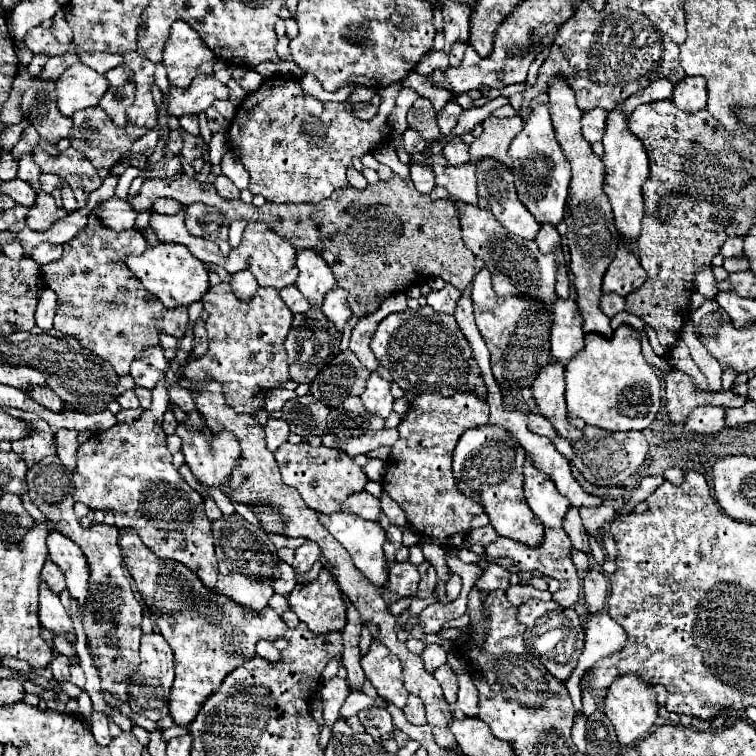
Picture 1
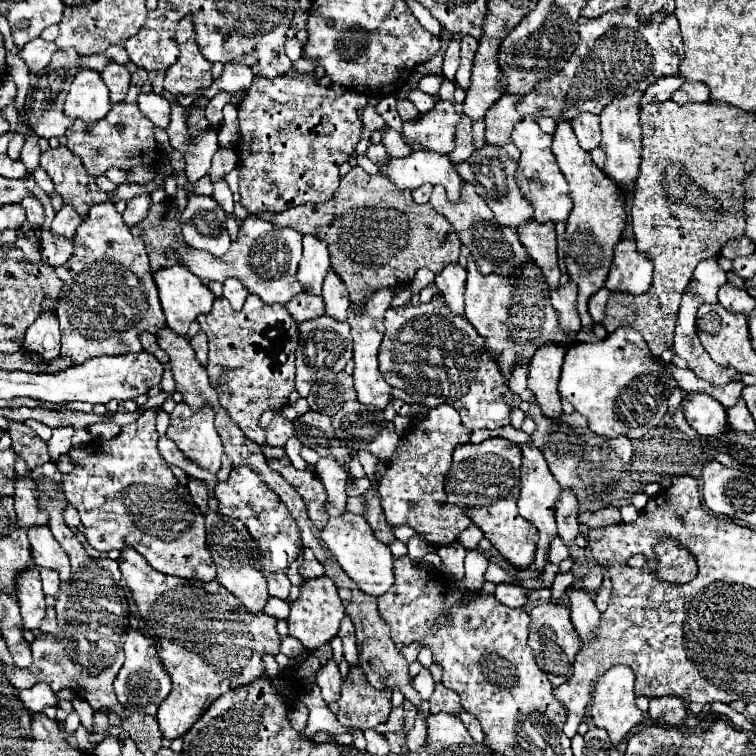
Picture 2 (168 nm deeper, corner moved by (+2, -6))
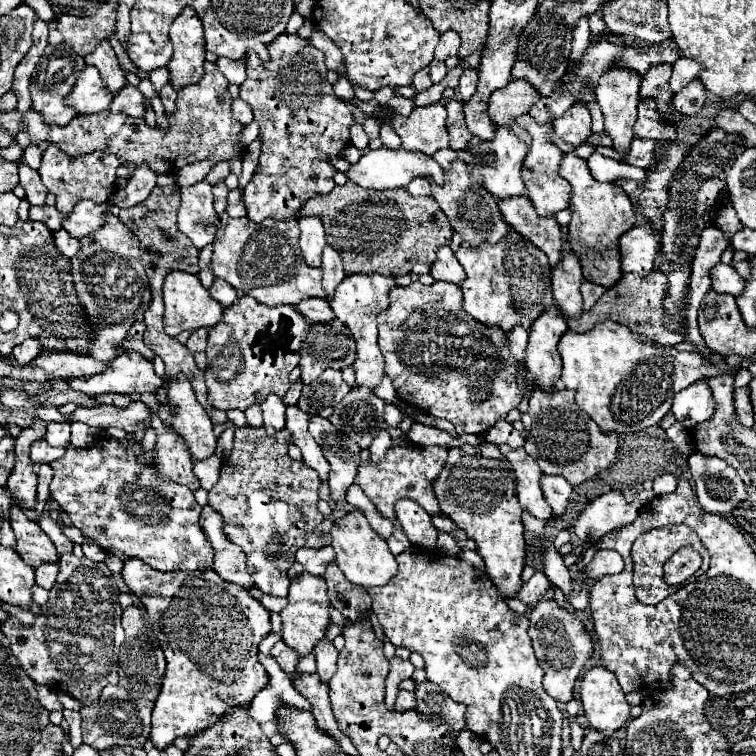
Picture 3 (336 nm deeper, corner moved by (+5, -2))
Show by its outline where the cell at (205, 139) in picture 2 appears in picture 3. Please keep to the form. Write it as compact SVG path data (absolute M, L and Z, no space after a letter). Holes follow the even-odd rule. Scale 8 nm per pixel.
M199 181L191 187L181 187L181 207L177 215L177 225L197 249L203 249L215 241L215 219L217 213L213 209L213 193L207 181Z

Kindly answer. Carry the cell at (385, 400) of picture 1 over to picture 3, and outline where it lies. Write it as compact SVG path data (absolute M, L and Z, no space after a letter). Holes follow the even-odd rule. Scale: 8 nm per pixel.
M349 275L341 281L341 285L335 291L335 297L331 299L331 309L337 315L339 321L343 321L349 331L353 333L353 339L357 343L357 359L353 363L357 385L375 389L379 381L385 377L383 373L383 355L377 347L377 313L387 309L389 305L389 291L395 287L395 281L385 275Z

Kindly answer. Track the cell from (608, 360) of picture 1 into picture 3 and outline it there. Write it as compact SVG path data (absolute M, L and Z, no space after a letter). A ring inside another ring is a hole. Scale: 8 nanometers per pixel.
M603 321L587 333L569 329L559 341L559 353L563 359L561 381L575 391L575 403L597 421L603 433L639 433L657 425L671 411L675 391L715 373L733 373L725 361L709 365L695 353L659 347L615 321Z

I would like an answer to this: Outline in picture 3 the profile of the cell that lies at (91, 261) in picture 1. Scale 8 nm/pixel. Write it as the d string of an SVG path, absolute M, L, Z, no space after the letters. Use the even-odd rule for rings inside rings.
M107 211L103 225L81 239L79 253L71 259L71 275L77 299L93 327L89 357L111 361L119 355L121 343L133 323L143 321L143 313L151 305L151 285L141 263L141 247L137 235L123 221Z

